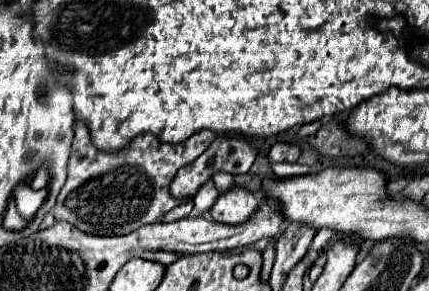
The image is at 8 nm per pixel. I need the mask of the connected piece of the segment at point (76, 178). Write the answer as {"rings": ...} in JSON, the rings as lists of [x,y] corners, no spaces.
{"rings":[[[76,125],[76,137],[68,161],[68,181],[58,195],[54,215],[82,231],[96,235],[128,233],[146,223],[158,221],[158,217],[176,205],[192,201],[190,197],[176,201],[170,195],[170,183],[178,169],[196,161],[214,139],[214,133],[204,131],[196,133],[196,137],[190,137],[188,141],[182,141],[180,145],[164,145],[162,141],[156,141],[152,133],[144,133],[144,137],[136,137],[136,141],[120,153],[100,153],[88,137],[88,127]]]}

